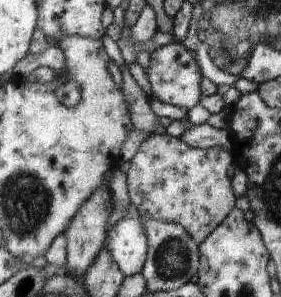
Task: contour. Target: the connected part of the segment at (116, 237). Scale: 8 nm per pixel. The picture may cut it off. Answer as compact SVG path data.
M137 215L120 219L108 228L109 255L124 277L139 275L148 257L148 236Z

